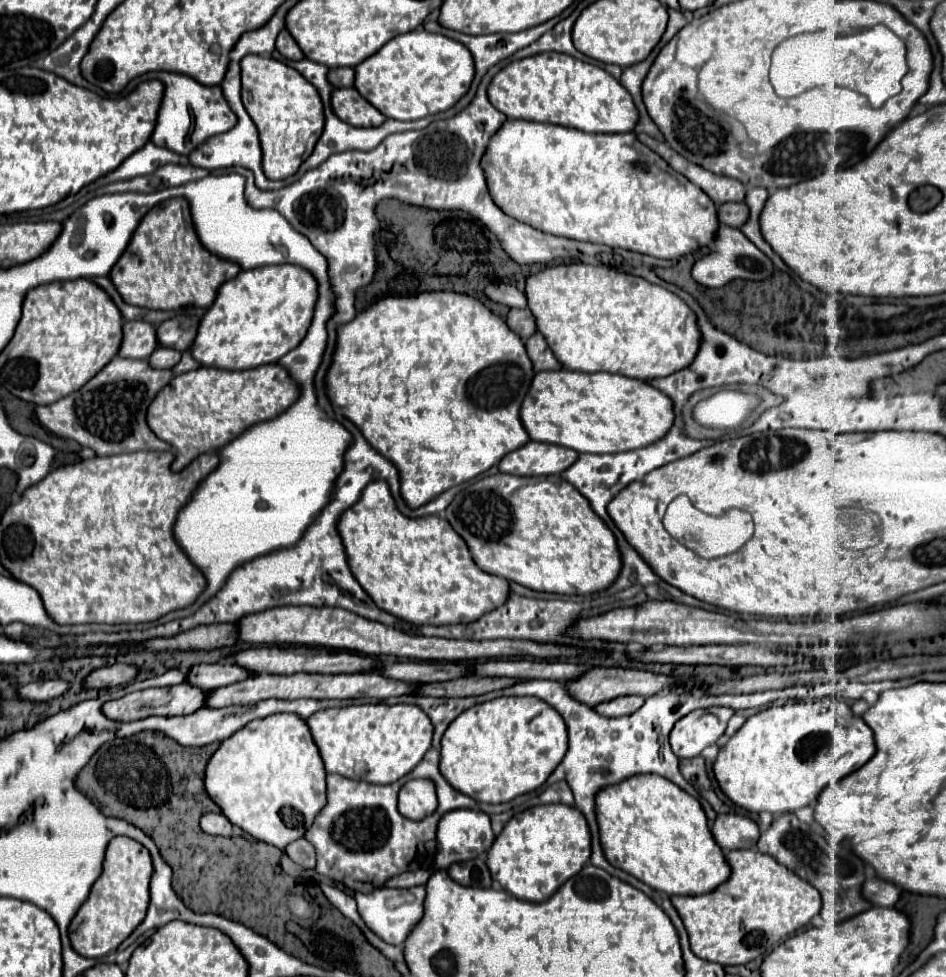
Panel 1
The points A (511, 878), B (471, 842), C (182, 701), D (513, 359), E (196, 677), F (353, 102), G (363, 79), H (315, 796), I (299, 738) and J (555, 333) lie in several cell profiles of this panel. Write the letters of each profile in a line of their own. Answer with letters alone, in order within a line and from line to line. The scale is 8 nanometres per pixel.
A
B
C
D
E
F
G
H I
J

